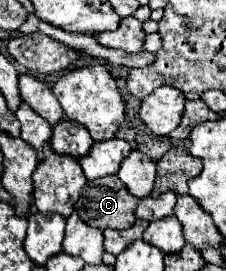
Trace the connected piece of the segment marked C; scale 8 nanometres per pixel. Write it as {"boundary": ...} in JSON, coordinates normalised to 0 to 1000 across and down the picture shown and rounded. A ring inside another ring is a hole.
{"boundary":[[[469,649],[469,657],[398,664],[363,694],[354,731],[345,731],[327,775],[398,834],[425,834],[442,849],[460,849],[460,841],[549,849],[549,841],[575,841],[593,827],[593,812],[602,812],[602,797],[593,797],[602,753],[611,753],[611,731],[602,723],[575,723],[575,708],[558,708],[558,686],[540,679],[540,664],[522,664],[522,649]]]}

